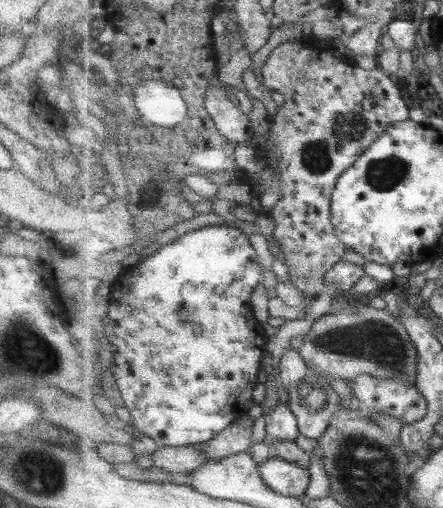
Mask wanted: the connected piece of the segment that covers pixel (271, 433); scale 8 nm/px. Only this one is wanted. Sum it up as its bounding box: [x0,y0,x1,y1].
[264,403,300,446]

